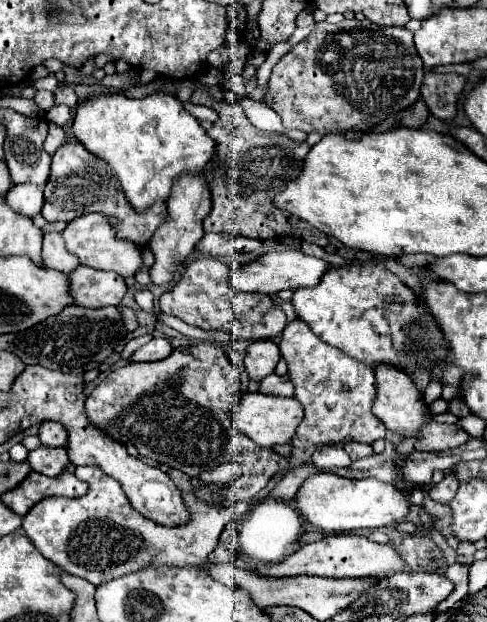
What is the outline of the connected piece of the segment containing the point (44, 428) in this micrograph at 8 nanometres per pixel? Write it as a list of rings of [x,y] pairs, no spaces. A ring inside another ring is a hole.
[[[42,422],[38,438],[44,446],[60,448],[60,446],[66,446],[68,434],[66,434],[66,428],[60,422]]]

